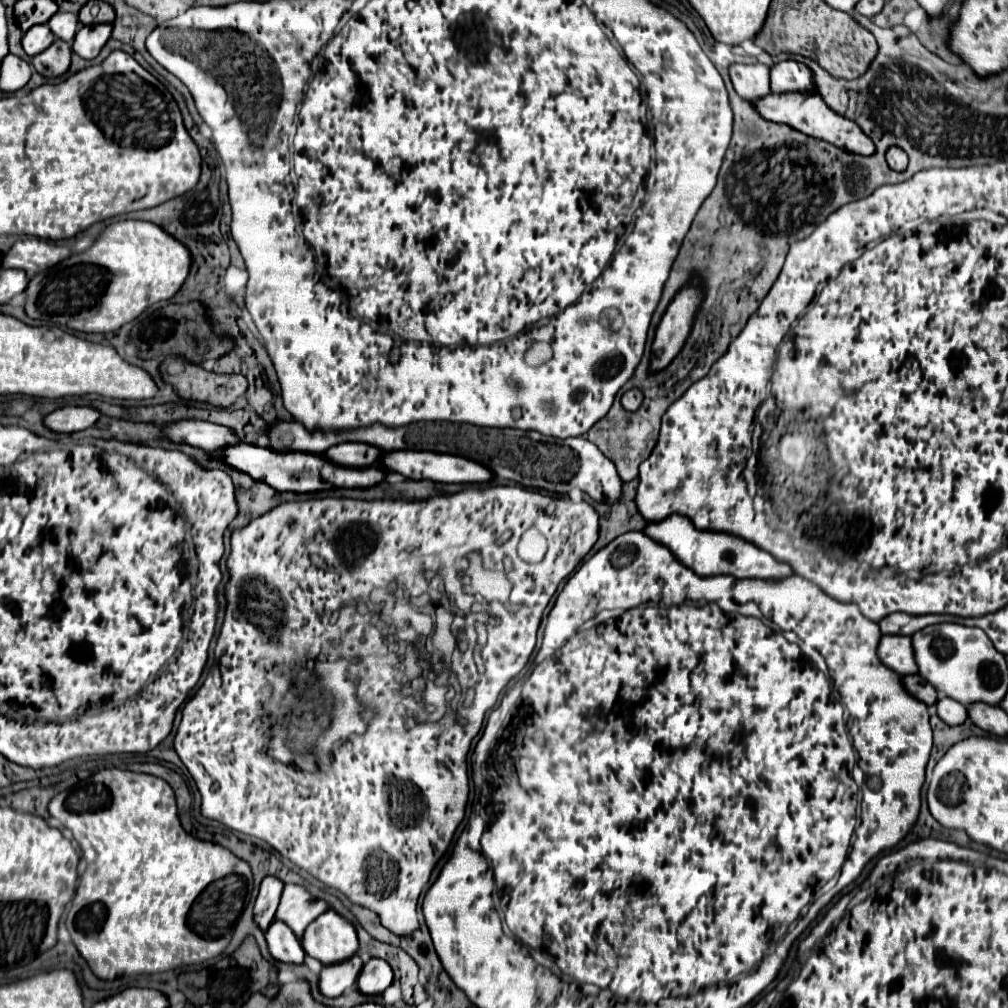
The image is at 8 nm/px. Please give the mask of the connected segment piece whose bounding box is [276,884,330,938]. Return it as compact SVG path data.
M286 884L278 912L276 912L276 920L286 922L294 930L294 934L300 938L306 926L328 908L330 904L326 900L320 900L320 898L314 900L314 896L304 886Z

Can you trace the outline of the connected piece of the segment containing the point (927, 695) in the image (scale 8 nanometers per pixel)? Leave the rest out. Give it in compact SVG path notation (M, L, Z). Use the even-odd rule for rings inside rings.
M908 674L902 678L902 684L904 688L918 700L922 700L924 704L932 706L936 700L938 700L938 692L934 690L934 686L930 686L922 676L918 674Z

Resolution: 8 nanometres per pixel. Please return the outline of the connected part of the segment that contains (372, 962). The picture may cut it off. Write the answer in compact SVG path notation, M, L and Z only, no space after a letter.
M370 958L358 976L358 990L362 994L382 994L390 984L392 968L380 958Z

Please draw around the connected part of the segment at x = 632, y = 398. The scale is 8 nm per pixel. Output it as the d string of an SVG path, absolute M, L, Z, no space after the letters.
M632 388L632 390L628 390L628 392L622 396L622 406L624 406L626 410L630 410L630 412L638 410L640 404L642 404L642 392L640 392L638 388Z

